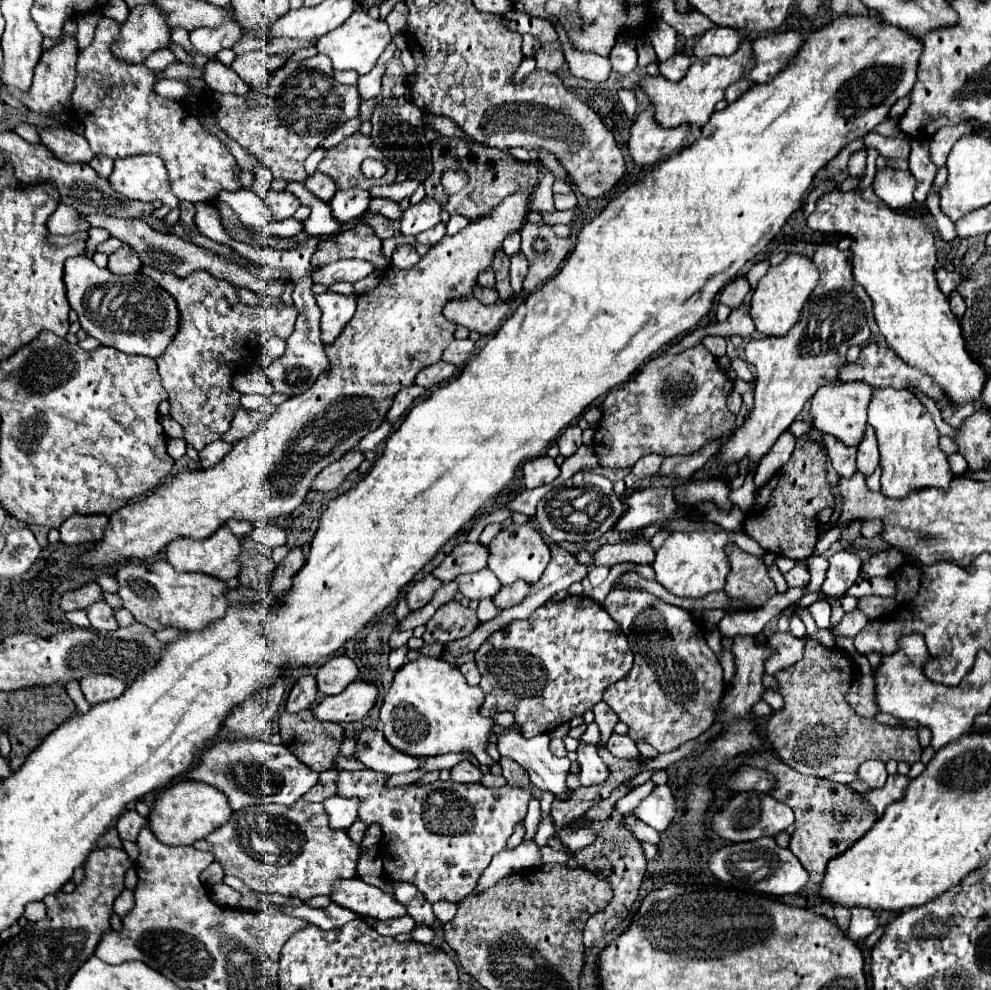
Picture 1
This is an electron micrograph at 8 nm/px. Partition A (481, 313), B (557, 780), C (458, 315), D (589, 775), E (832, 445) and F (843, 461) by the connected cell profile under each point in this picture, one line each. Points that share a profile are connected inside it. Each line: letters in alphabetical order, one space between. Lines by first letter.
A C
B
D
E F

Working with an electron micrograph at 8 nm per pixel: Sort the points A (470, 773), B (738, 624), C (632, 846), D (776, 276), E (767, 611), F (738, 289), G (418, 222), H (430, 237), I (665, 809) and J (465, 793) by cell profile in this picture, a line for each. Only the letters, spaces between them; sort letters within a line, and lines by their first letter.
A
B E
C
D
F
G
H
I
J

